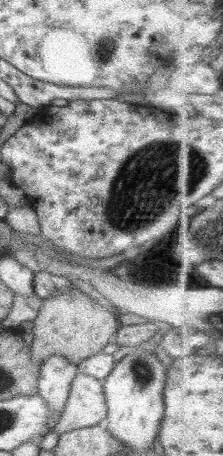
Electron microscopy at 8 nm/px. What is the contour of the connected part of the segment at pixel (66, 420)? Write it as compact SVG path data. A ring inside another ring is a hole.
M77 372L70 384L64 409L51 430L60 435L62 432L103 424L105 418L102 382Z

